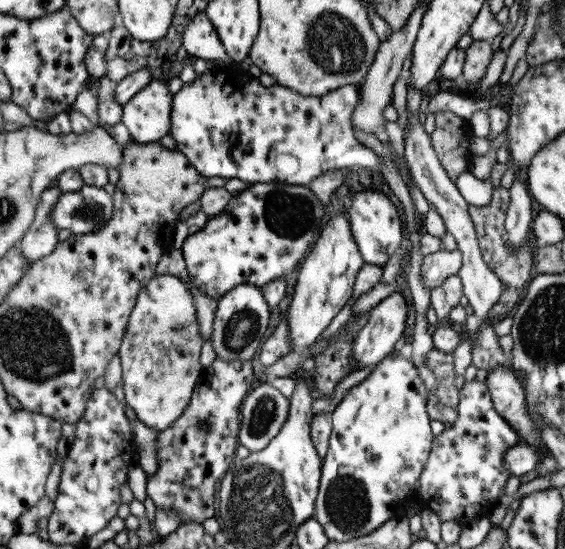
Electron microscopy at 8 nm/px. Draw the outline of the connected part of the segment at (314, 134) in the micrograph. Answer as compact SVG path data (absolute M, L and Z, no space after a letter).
M230 65L219 66L219 68L209 68L208 71L195 75L189 82L182 83L180 89L172 95L170 104L170 127L169 135L175 141L175 151L183 153L189 164L205 180L211 176L219 176L224 179L239 179L241 182L250 184L255 183L273 183L283 182L290 185L308 185L316 176L321 175L329 170L339 170L363 167L367 170L379 172L377 166L377 157L365 145L359 143L352 133L350 120L354 106L358 103L358 85L345 85L328 92L325 96L303 96L298 92L289 90L283 86L273 84L269 87L263 87L259 84L258 78L252 77L241 67Z

